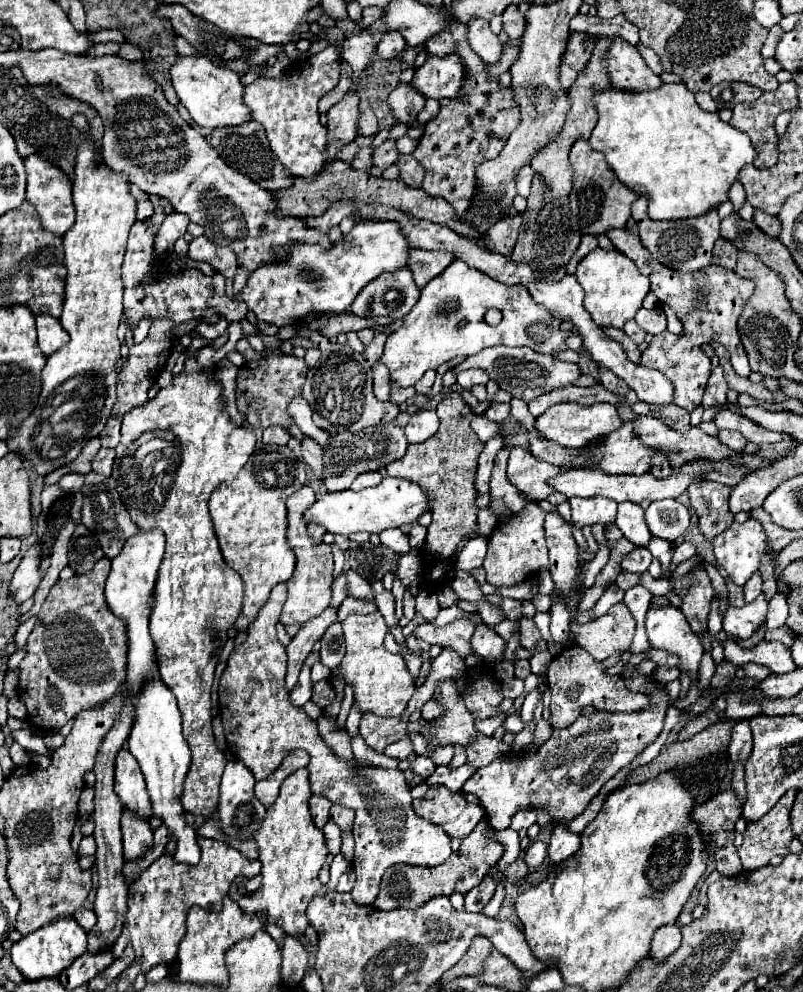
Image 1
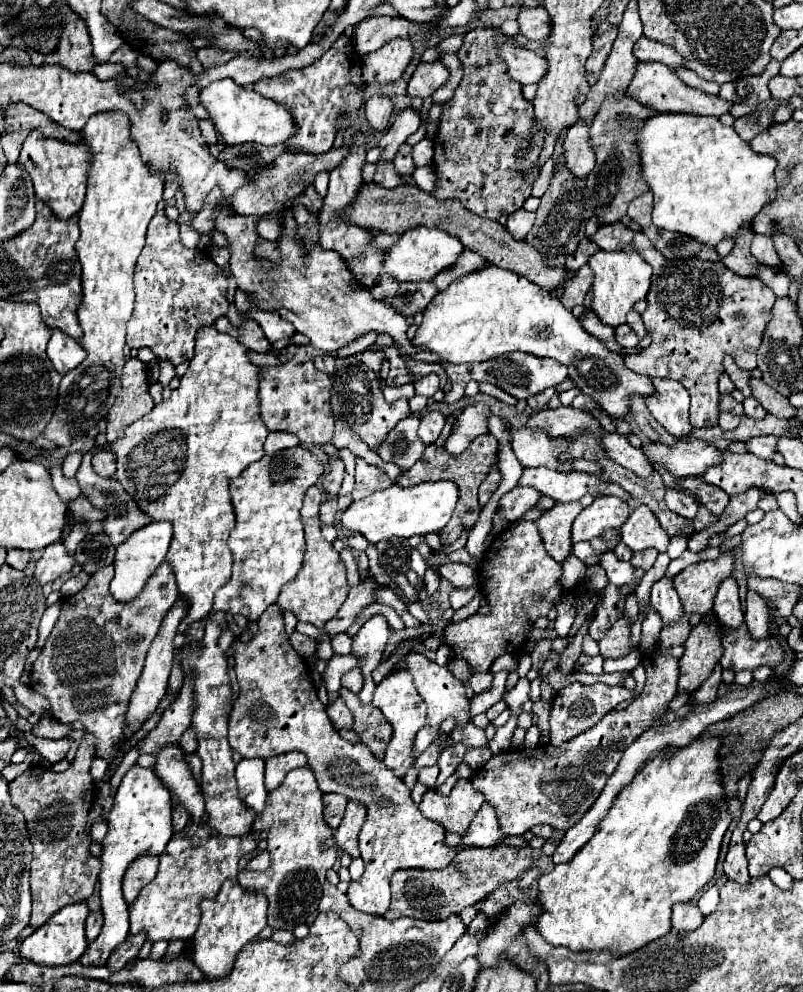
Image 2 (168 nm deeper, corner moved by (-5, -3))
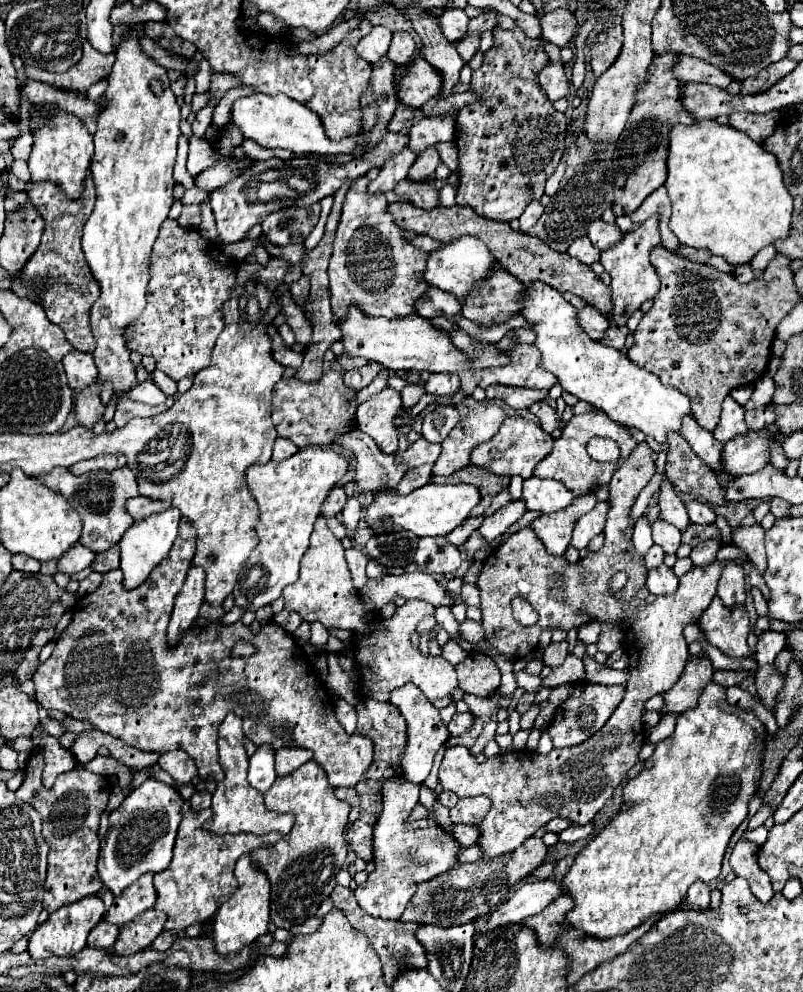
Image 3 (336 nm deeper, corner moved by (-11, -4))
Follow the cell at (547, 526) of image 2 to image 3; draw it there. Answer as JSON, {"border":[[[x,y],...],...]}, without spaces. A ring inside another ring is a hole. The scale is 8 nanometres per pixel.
{"border":[[[593,492],[585,496],[577,496],[565,510],[543,514],[531,522],[531,530],[539,536],[539,540],[545,544],[549,554],[563,556],[565,548],[571,542],[571,532],[575,526],[575,520],[579,520],[583,514],[593,510],[597,498]]]}

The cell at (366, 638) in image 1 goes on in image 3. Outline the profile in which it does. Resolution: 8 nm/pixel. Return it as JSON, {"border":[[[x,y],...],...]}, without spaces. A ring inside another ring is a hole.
{"border":[[[405,684],[397,690],[391,692],[391,704],[399,708],[399,712],[403,714],[403,718],[407,720],[407,748],[403,752],[401,758],[401,768],[403,774],[409,782],[415,784],[423,784],[423,780],[429,776],[431,766],[433,766],[433,758],[437,754],[437,750],[445,744],[445,740],[451,736],[447,726],[443,724],[439,710],[433,708],[433,704],[423,696],[423,692],[413,686],[413,684]]]}

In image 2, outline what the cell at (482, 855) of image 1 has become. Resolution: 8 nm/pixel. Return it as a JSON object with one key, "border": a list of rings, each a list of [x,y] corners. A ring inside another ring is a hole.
{"border":[[[463,847],[455,855],[455,861],[441,871],[425,871],[425,869],[405,869],[395,871],[391,877],[391,905],[385,913],[387,919],[397,919],[401,915],[425,921],[445,919],[451,913],[461,913],[465,907],[479,903],[491,891],[495,891],[505,881],[517,879],[523,871],[531,867],[531,847]]]}

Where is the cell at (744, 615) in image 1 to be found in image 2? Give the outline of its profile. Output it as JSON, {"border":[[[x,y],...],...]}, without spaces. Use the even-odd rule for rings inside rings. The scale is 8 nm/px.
{"border":[[[730,576],[729,579],[725,579],[725,581],[719,585],[713,611],[715,611],[715,615],[717,615],[717,619],[719,619],[721,623],[725,623],[725,625],[731,627],[731,629],[737,629],[739,625],[745,623],[745,617],[741,609],[738,584],[735,579]]]}

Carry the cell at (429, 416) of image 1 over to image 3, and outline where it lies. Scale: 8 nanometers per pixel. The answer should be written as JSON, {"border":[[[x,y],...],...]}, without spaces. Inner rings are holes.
{"border":[[[443,404],[443,406],[437,406],[433,412],[429,412],[425,418],[423,418],[423,438],[429,440],[429,442],[443,442],[449,432],[457,426],[459,422],[459,412],[455,408],[455,404]]]}

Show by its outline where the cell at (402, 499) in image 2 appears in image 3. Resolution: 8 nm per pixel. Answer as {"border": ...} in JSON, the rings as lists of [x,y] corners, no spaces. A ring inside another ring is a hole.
{"border":[[[425,484],[411,494],[377,494],[371,506],[365,510],[365,522],[367,526],[373,526],[379,520],[391,518],[395,524],[403,526],[405,530],[413,532],[415,536],[447,536],[453,532],[459,524],[463,524],[471,510],[479,504],[481,494],[471,484]]]}

